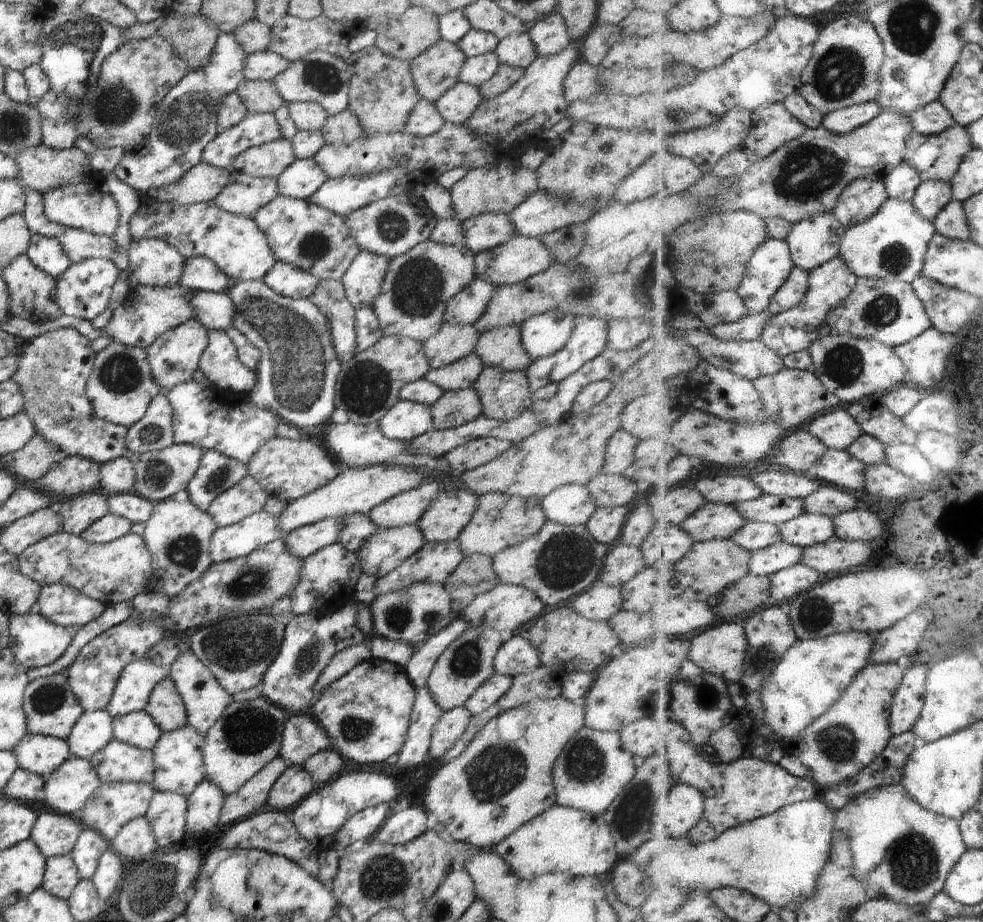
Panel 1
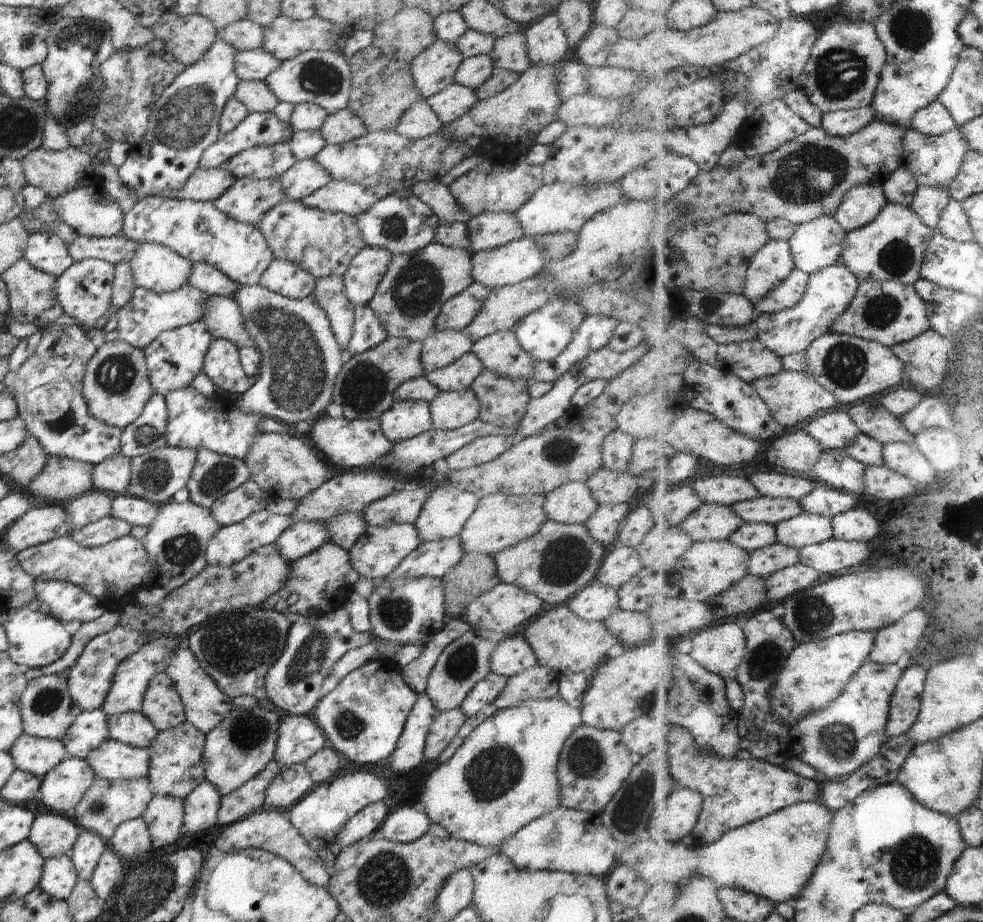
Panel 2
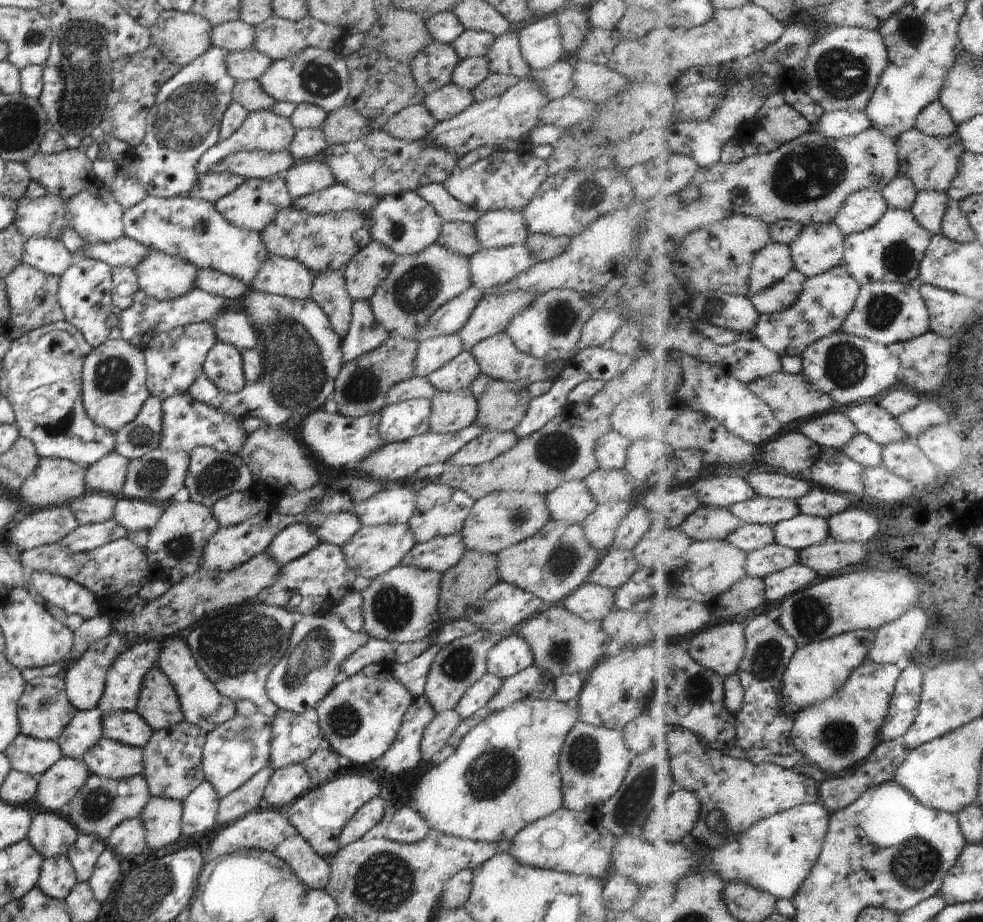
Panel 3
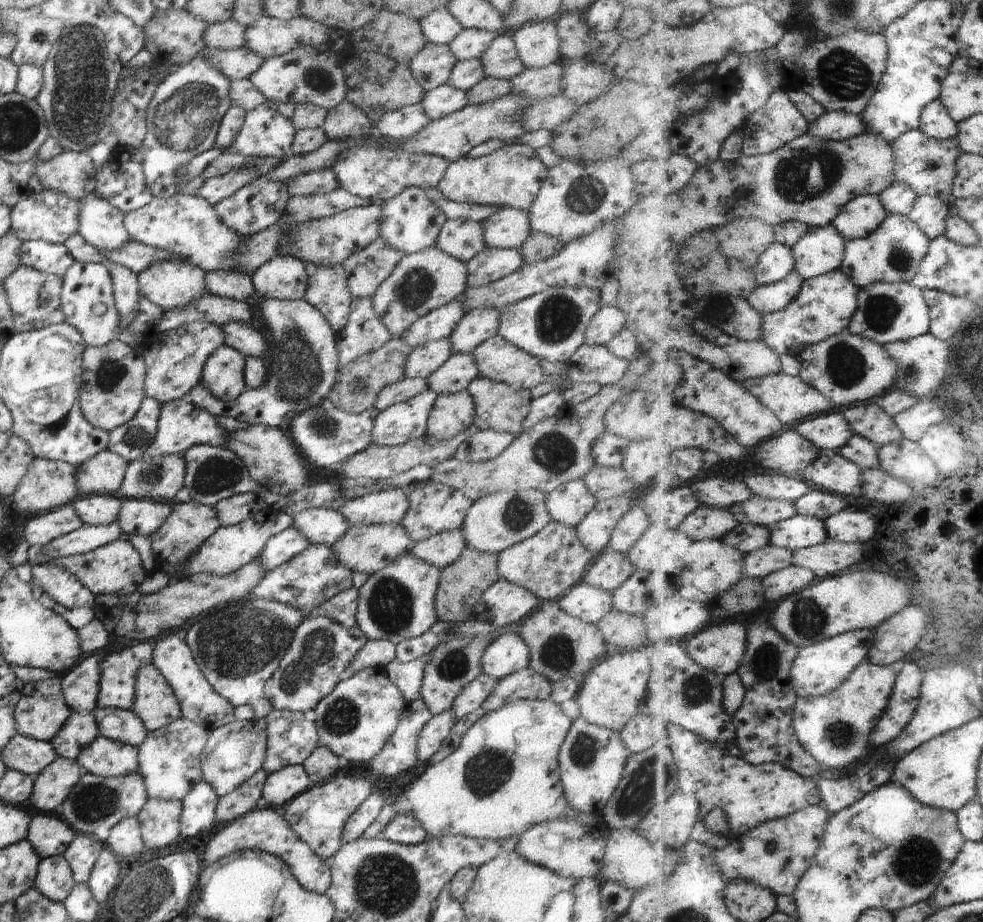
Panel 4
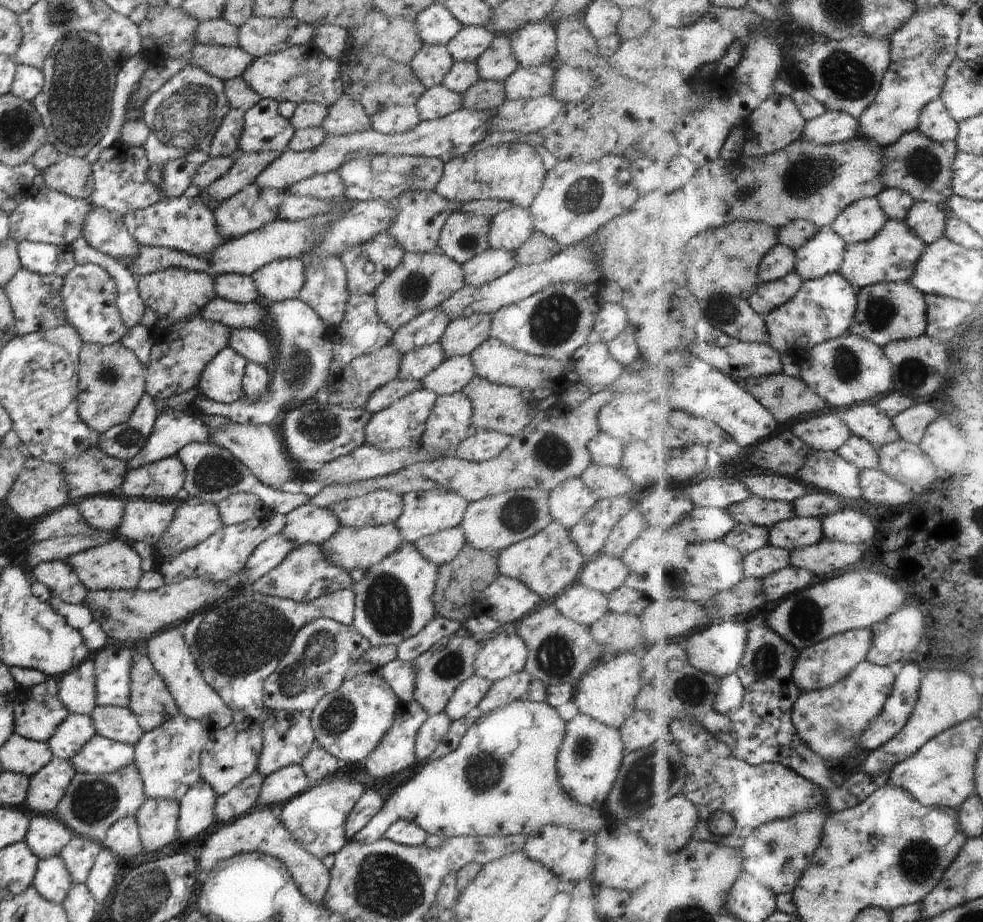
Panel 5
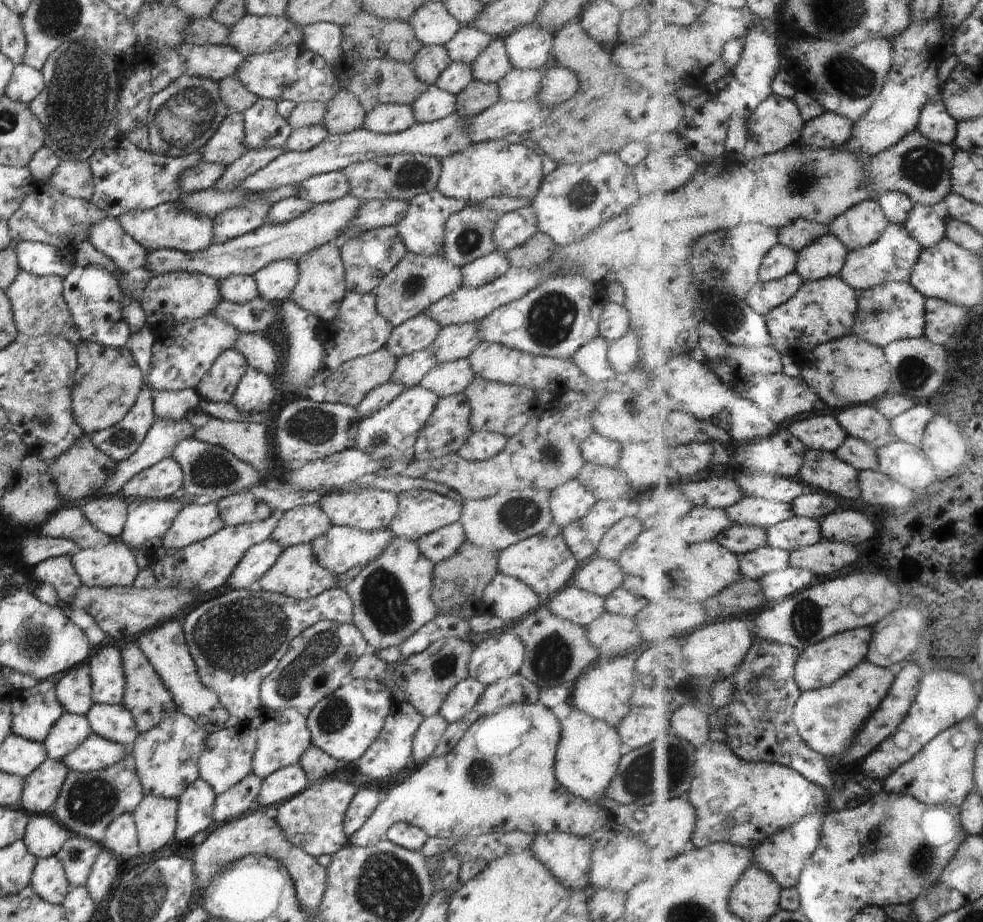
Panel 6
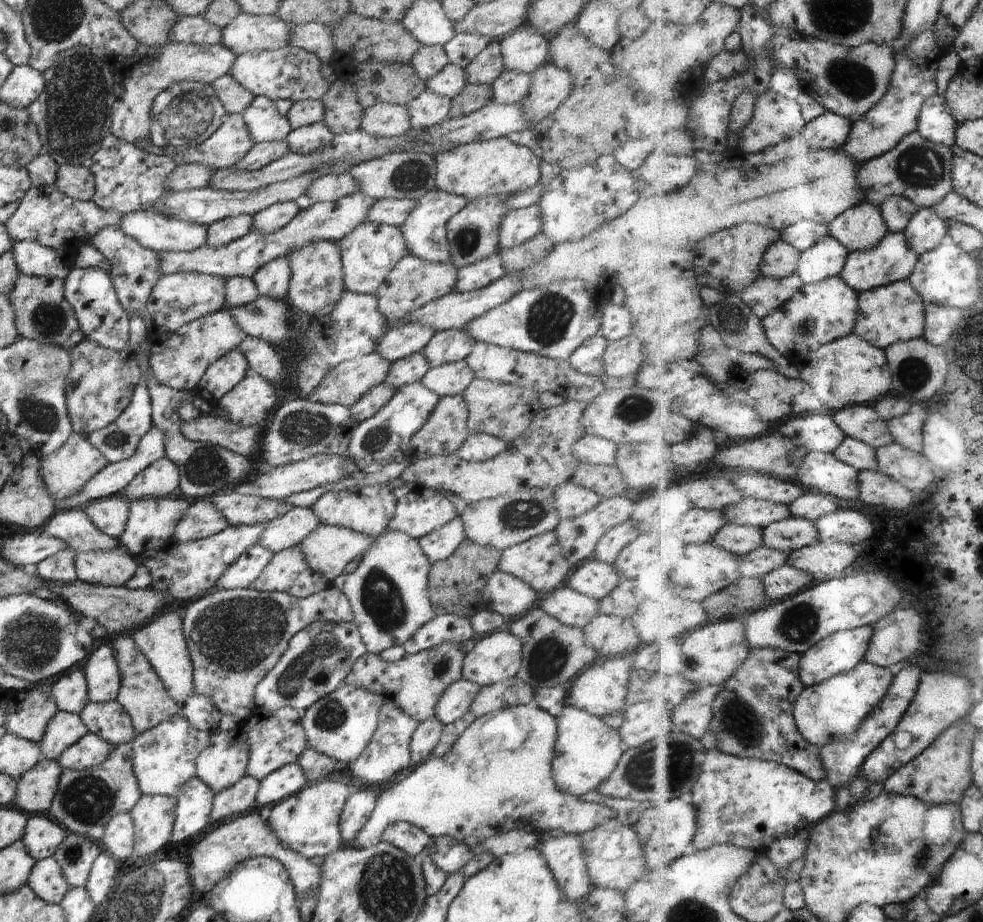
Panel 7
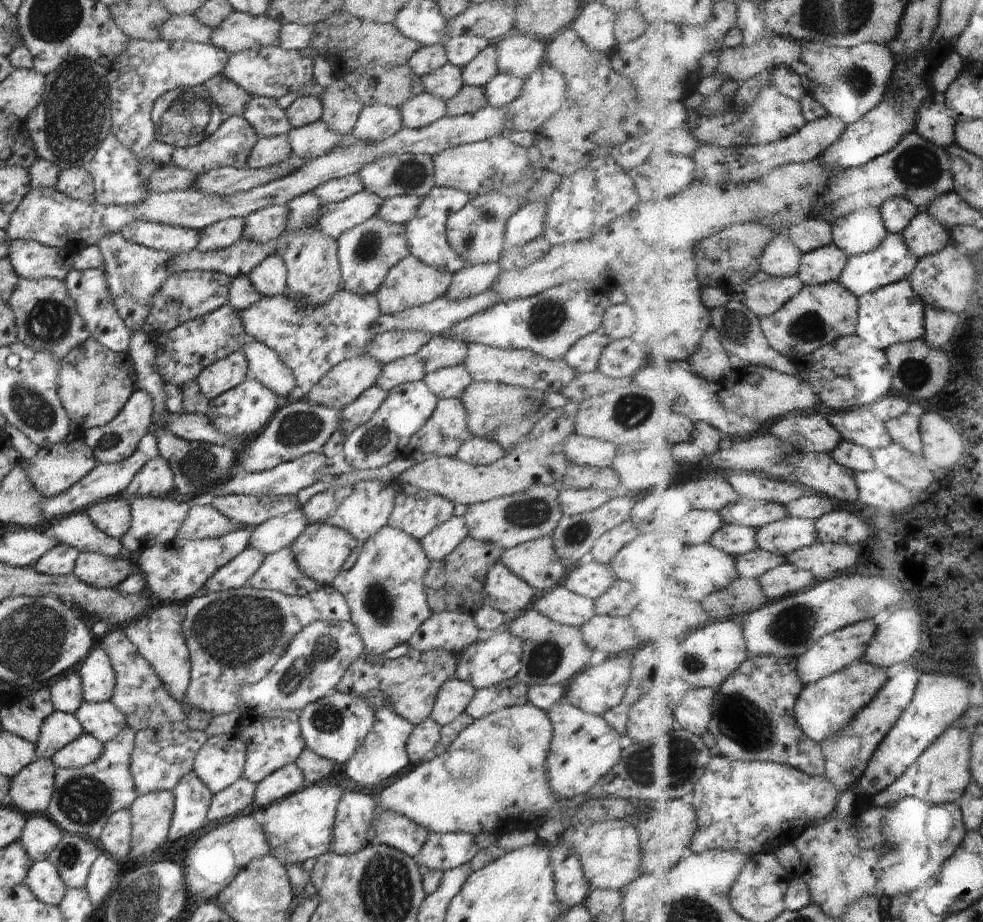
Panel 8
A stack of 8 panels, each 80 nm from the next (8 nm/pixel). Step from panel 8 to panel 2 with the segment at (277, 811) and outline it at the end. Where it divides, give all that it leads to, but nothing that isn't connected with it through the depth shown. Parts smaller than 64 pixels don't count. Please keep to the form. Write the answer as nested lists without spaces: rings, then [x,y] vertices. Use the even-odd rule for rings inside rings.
[[[354,772],[354,774],[335,777],[328,783],[317,785],[314,790],[306,793],[284,812],[292,826],[316,852],[328,848],[336,855],[339,849],[333,839],[350,817],[369,804],[382,801],[386,794],[388,794],[388,788],[380,778],[376,778],[370,772]]]

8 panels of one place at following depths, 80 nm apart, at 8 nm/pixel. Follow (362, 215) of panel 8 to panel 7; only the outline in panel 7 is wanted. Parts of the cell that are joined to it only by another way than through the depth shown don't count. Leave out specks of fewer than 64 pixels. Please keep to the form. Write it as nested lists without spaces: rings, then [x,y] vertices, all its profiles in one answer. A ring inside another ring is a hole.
[[[358,190],[354,194],[339,198],[334,202],[314,203],[310,208],[300,211],[292,220],[280,230],[270,234],[250,232],[230,244],[217,247],[204,245],[190,252],[160,251],[159,269],[162,275],[174,273],[204,273],[205,275],[219,276],[227,279],[230,277],[250,277],[267,262],[289,252],[303,247],[315,240],[338,241],[352,232],[358,225],[367,221],[370,207],[376,202],[369,196],[363,195]]]

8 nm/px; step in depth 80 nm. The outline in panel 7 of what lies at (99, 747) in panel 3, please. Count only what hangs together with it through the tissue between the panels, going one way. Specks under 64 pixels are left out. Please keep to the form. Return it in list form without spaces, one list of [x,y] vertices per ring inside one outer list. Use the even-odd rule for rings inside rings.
[[[86,733],[76,744],[60,753],[57,760],[63,769],[81,771],[101,765],[113,746],[94,733]]]

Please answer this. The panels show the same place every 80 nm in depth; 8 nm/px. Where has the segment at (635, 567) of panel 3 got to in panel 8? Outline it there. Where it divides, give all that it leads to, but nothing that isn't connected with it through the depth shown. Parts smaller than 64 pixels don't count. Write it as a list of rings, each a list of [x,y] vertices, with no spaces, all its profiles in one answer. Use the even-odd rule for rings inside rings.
[[[586,558],[577,564],[574,570],[567,572],[562,586],[583,597],[597,599],[614,584],[616,579],[607,565]]]

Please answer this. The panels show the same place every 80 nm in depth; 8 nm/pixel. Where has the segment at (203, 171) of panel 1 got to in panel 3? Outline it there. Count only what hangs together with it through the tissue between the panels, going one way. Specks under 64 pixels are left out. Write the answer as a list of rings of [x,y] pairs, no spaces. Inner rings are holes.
[[[230,172],[202,173],[187,195],[215,203],[238,188],[245,180],[243,176],[233,175]]]

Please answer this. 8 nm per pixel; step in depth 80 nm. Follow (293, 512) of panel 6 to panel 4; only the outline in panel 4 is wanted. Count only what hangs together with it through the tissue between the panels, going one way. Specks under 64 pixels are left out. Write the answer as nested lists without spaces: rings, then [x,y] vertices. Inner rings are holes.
[[[307,508],[291,517],[292,527],[312,545],[322,543],[330,547],[352,527],[334,508]]]

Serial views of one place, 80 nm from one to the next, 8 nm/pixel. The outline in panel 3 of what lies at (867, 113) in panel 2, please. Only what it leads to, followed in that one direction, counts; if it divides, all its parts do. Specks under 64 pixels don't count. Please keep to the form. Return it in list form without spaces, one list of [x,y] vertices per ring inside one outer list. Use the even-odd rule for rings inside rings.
[[[836,111],[827,113],[821,118],[820,126],[817,127],[825,136],[835,139],[855,137],[875,124],[866,111]]]

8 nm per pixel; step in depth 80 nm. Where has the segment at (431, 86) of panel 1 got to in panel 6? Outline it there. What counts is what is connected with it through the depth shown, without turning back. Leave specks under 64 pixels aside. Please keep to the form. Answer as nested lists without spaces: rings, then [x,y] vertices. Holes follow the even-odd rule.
[[[423,45],[415,54],[411,65],[416,76],[427,85],[434,85],[435,80],[450,66],[451,58],[444,46]]]

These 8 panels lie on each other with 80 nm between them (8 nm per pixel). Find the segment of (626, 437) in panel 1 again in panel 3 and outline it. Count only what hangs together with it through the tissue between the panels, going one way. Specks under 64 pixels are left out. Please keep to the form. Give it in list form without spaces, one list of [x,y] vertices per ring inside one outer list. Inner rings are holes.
[[[608,431],[597,440],[594,456],[599,468],[622,470],[625,468],[628,447],[632,441],[616,431]]]

